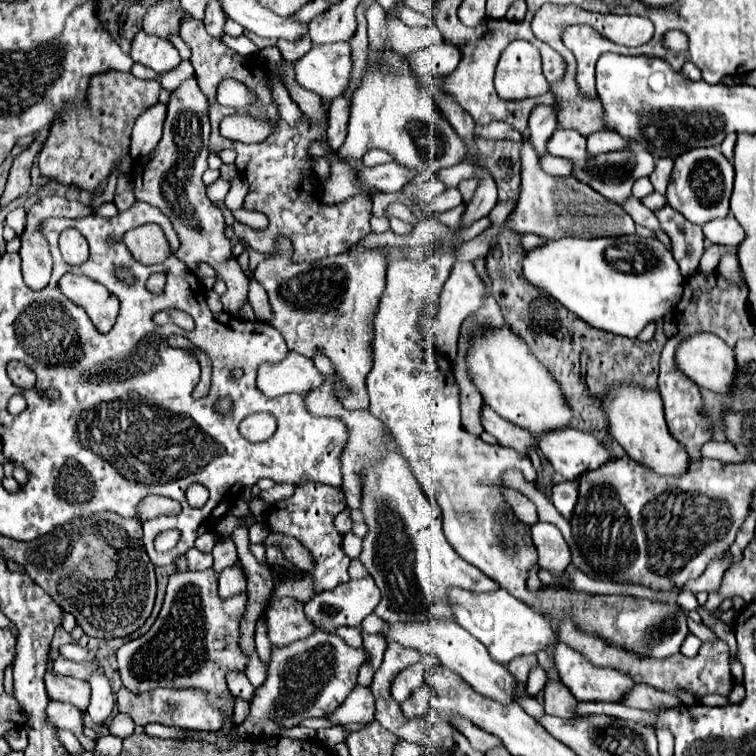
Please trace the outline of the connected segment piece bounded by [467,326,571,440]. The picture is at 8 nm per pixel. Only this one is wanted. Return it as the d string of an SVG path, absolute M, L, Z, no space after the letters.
M507 326L481 330L479 336L475 336L467 352L467 368L475 386L481 390L485 404L505 420L531 432L535 440L551 430L565 428L571 422L571 408L567 408L557 380L553 380L551 372L547 372L547 368L535 360L527 344Z

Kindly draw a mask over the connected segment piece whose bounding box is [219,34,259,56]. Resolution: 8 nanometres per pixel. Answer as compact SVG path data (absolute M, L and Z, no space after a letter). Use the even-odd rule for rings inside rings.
M225 34L223 38L219 38L223 44L227 44L231 50L235 50L237 54L241 54L241 56L251 56L251 54L257 54L259 52L259 48L247 38L247 36L237 36L237 38L233 38L233 36L229 36L229 34Z

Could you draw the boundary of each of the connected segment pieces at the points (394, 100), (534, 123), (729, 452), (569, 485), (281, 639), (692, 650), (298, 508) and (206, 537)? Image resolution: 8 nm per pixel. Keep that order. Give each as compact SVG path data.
M387 48L379 50L379 54L367 62L367 70L353 92L349 134L337 152L341 158L361 159L373 148L387 150L395 156L395 162L417 170L417 178L413 180L417 186L435 174L433 168L459 164L467 156L463 140L459 140L451 124L443 120L429 92L419 88L407 58Z
M537 106L537 110L529 116L529 134L531 134L531 142L535 146L535 150L539 150L541 156L547 154L545 144L551 138L551 134L557 128L557 116L555 112L551 112L551 108L545 106Z
M707 442L701 448L701 454L707 458L717 458L721 462L743 460L743 456L739 456L739 452L735 452L735 446L731 446L729 442Z
M559 482L551 488L551 502L567 520L573 516L577 494L577 482Z
M295 598L275 600L267 610L267 622L273 646L285 646L315 632L315 626L303 612L303 602Z
M689 634L689 636L685 638L683 646L681 646L681 654L685 654L685 656L695 656L695 654L699 652L699 646L701 646L701 640L699 640L697 636Z
M307 482L307 484L299 484L295 488L295 494L289 500L281 500L281 502L273 504L267 514L267 526L271 532L281 532L281 534L293 536L311 552L311 558L313 558L311 576L315 580L315 584L313 584L315 594L333 590L337 584L349 580L347 568L349 568L351 558L343 552L343 548L341 548L343 536L339 532L335 532L335 526L333 526L335 516L343 508L347 508L347 506L345 506L345 494L341 488Z
M205 532L195 540L195 548L199 548L201 552L211 552L213 546L215 546L215 536L211 532Z

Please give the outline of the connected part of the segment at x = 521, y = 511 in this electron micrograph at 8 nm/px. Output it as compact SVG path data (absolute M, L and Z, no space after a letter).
M504 487L501 489L501 494L511 504L513 512L517 514L517 518L521 522L525 522L529 526L537 522L537 508L535 508L535 504L527 496L524 496L517 490Z

